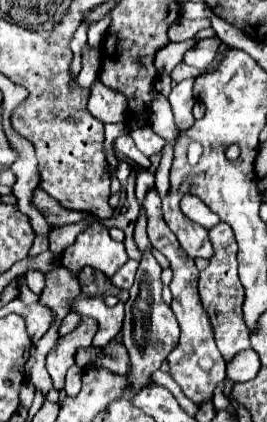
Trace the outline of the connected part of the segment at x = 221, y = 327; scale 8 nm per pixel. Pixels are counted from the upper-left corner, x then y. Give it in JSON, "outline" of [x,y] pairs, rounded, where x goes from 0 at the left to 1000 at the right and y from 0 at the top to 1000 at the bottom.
{"outline":[[[820,528],[798,543],[783,543],[783,562],[790,576],[805,585],[805,604],[783,618],[783,633],[753,642],[745,652],[745,694],[760,709],[760,727],[775,732],[783,751],[790,751],[790,770],[805,784],[805,813],[835,841],[835,851],[858,860],[895,832],[940,827],[933,818],[933,784],[910,765],[910,746],[903,746],[903,723],[918,709],[918,690],[895,661],[888,645],[891,581],[873,557],[873,543],[850,528]]]}

